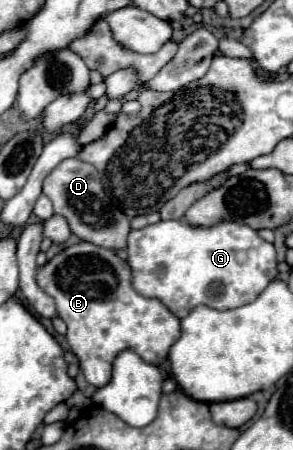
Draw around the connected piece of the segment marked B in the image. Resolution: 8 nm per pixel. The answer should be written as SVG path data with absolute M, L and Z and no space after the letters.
M90 242L68 246L36 270L36 282L48 296L56 300L58 316L68 326L68 344L76 354L86 380L94 386L104 386L104 382L108 382L108 374L112 374L112 358L116 358L120 350L136 350L136 354L140 354L140 358L146 362L160 364L168 356L170 346L180 338L180 320L160 300L140 296L132 288L130 266L108 248L100 248Z

